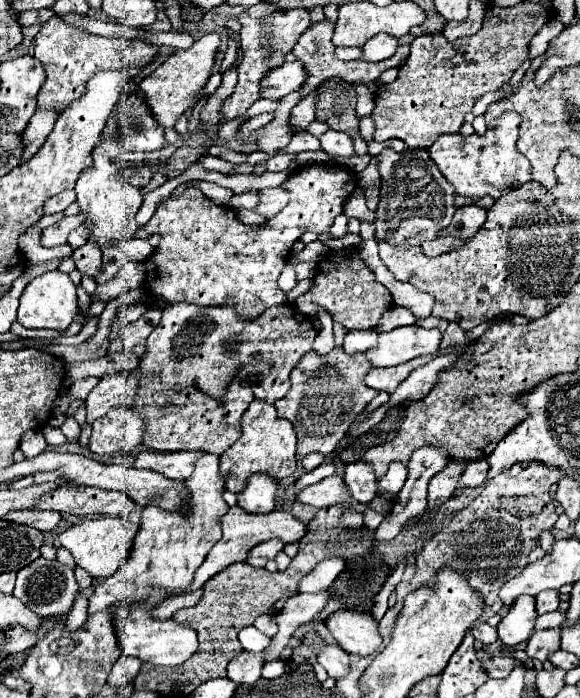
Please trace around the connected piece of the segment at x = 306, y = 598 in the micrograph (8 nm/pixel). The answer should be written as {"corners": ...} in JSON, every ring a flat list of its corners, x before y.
{"corners":[[329,591,325,593,317,593,317,595,307,595,307,593,299,593,295,597,291,597,283,609,277,613,278,633,272,640,270,652,266,655,264,662,278,660,282,651,285,649,291,635,297,631,297,627,313,621,321,609,327,605,329,601]]}

